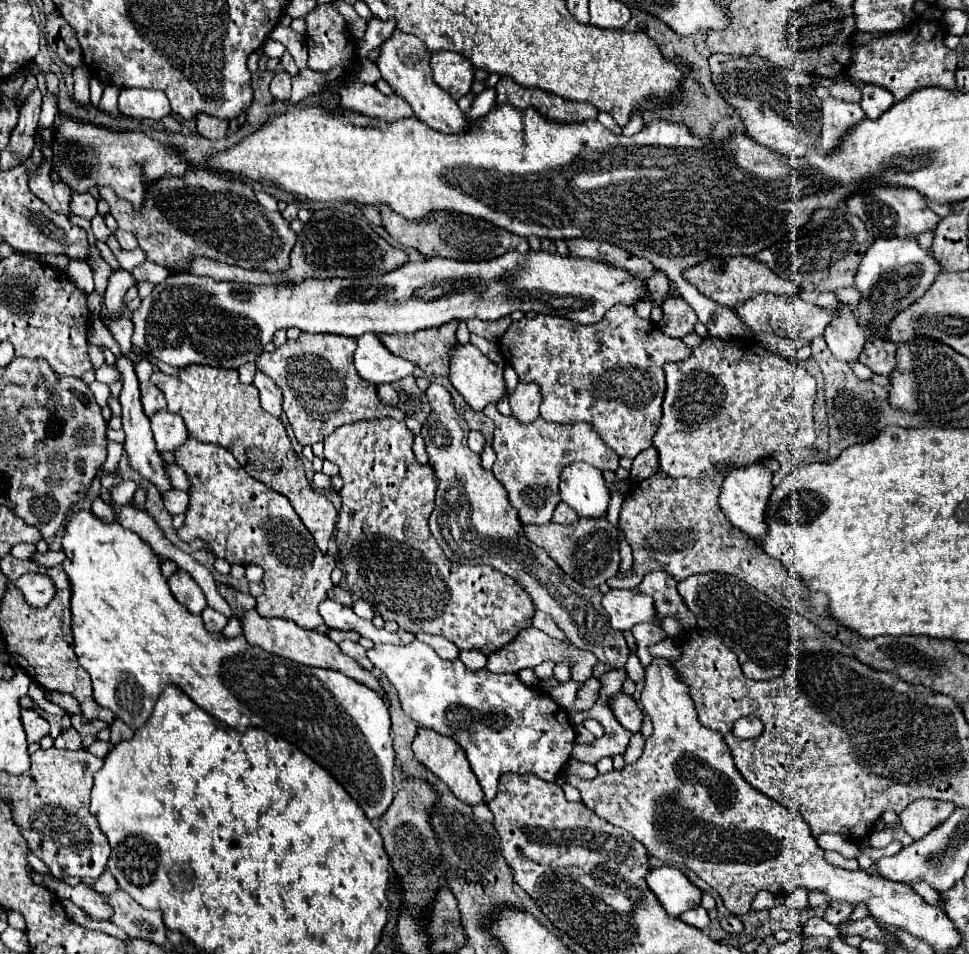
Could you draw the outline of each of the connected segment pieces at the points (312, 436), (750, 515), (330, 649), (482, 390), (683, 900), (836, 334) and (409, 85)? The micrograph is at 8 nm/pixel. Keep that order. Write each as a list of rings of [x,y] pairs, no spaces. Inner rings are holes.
[[[302,332],[298,340],[288,340],[284,346],[274,352],[264,352],[258,360],[258,366],[266,376],[270,376],[282,390],[282,408],[288,416],[290,426],[302,446],[312,446],[322,442],[338,426],[350,424],[354,420],[374,420],[388,416],[402,418],[398,408],[382,406],[376,388],[362,380],[354,368],[352,356],[356,350],[356,340],[338,336],[338,334],[308,334]],[[296,356],[314,356],[314,358],[296,358]],[[396,410],[396,416],[394,416]]]
[[[760,462],[744,466],[744,468],[736,468],[734,472],[728,474],[728,478],[722,484],[720,506],[734,526],[738,526],[740,530],[746,530],[746,534],[750,534],[754,538],[762,538],[768,532],[768,526],[764,522],[764,512],[766,512],[772,488],[774,488],[772,472],[766,466],[762,466]]]
[[[250,610],[242,616],[242,624],[244,624],[244,636],[250,644],[256,644],[256,646],[262,646],[266,652],[270,654],[276,654],[276,656],[282,656],[282,658],[288,658],[288,660],[294,660],[298,664],[306,664],[306,666],[316,666],[316,668],[330,668],[330,670],[338,670],[342,674],[346,674],[348,678],[372,688],[374,692],[378,692],[384,700],[386,700],[386,692],[384,688],[380,686],[380,680],[370,672],[370,670],[364,670],[354,658],[350,658],[348,654],[344,654],[340,650],[340,646],[330,640],[326,634],[318,632],[318,630],[306,630],[306,628],[300,628],[298,624],[290,622],[290,620],[284,620],[284,618],[262,618],[256,610]]]
[[[460,344],[454,346],[450,352],[450,372],[448,372],[448,380],[450,384],[464,396],[464,400],[472,406],[472,410],[480,412],[488,402],[498,402],[504,394],[504,376],[502,376],[502,368],[498,368],[494,362],[488,360],[488,356],[484,356],[474,344]]]
[[[660,866],[646,874],[646,884],[670,916],[682,914],[682,910],[690,910],[690,906],[698,906],[702,900],[702,890],[696,888],[680,870],[670,866]]]
[[[846,304],[840,308],[840,318],[834,318],[834,322],[826,328],[824,338],[832,356],[850,364],[858,362],[858,356],[866,344],[866,334]]]
[[[394,30],[390,40],[386,40],[380,46],[380,58],[376,66],[382,72],[382,78],[388,80],[388,84],[394,88],[398,96],[402,96],[412,110],[416,112],[416,118],[428,124],[430,128],[444,132],[444,134],[458,134],[462,130],[468,130],[470,122],[464,112],[460,112],[456,100],[452,100],[434,80],[432,80],[432,70],[430,70],[430,52],[422,44],[420,38]]]

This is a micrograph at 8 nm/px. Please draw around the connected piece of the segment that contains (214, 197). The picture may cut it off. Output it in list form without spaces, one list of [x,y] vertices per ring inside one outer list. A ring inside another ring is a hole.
[[[190,166],[184,176],[166,174],[164,178],[158,178],[158,182],[150,182],[144,202],[138,210],[132,208],[128,200],[118,198],[108,186],[100,188],[100,196],[110,204],[110,214],[116,218],[118,226],[138,238],[138,244],[146,252],[146,258],[168,270],[182,272],[182,268],[186,268],[186,262],[198,256],[222,260],[250,270],[264,270],[270,274],[284,272],[290,266],[290,252],[296,244],[296,234],[292,232],[290,222],[284,220],[280,212],[266,212],[256,200],[254,190],[236,178],[214,174],[202,166]]]

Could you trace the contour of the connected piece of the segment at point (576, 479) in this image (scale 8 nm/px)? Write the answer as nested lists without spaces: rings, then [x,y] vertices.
[[[572,462],[572,464],[568,464],[562,470],[562,474],[560,474],[558,488],[560,488],[562,502],[566,502],[570,508],[574,508],[580,518],[600,518],[608,510],[610,490],[606,486],[606,480],[604,480],[602,472],[596,470],[590,464],[584,464],[584,462]]]

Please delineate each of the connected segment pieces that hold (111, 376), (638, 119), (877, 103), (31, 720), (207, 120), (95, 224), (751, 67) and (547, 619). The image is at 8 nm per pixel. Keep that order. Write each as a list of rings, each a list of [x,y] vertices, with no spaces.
[[[102,364],[98,370],[96,370],[96,380],[100,380],[100,382],[104,382],[104,384],[112,384],[112,382],[116,382],[116,380],[120,380],[122,378],[122,374],[120,374],[120,370],[116,368],[116,364]]]
[[[636,112],[636,114],[632,114],[632,122],[628,122],[628,126],[622,128],[622,134],[634,136],[634,134],[638,134],[642,128],[644,128],[644,120],[642,120],[642,116]]]
[[[866,84],[862,88],[860,106],[870,120],[878,120],[888,108],[892,108],[894,102],[896,100],[892,98],[892,94],[886,88],[880,88],[880,86],[874,86],[874,84]]]
[[[22,710],[20,720],[24,724],[24,730],[28,734],[28,742],[40,742],[48,734],[48,722],[36,712],[36,710]]]
[[[198,114],[196,128],[198,128],[198,134],[208,140],[222,140],[222,138],[226,138],[228,122],[218,120],[218,118],[210,118],[208,114]]]
[[[96,214],[96,216],[92,218],[92,232],[94,232],[94,236],[96,236],[98,240],[102,240],[102,242],[106,242],[106,238],[110,236],[110,230],[108,230],[108,226],[106,226],[106,222],[104,222],[104,218],[102,218],[100,214]]]
[[[712,54],[710,70],[716,90],[738,110],[750,138],[762,146],[786,156],[788,160],[800,160],[820,142],[822,102],[812,88],[810,76],[778,68],[758,56],[744,58],[728,54]]]
[[[536,612],[534,620],[532,620],[532,626],[546,632],[546,634],[550,634],[550,636],[554,636],[554,638],[562,638],[562,640],[566,638],[566,634],[558,628],[558,624],[546,612]]]

